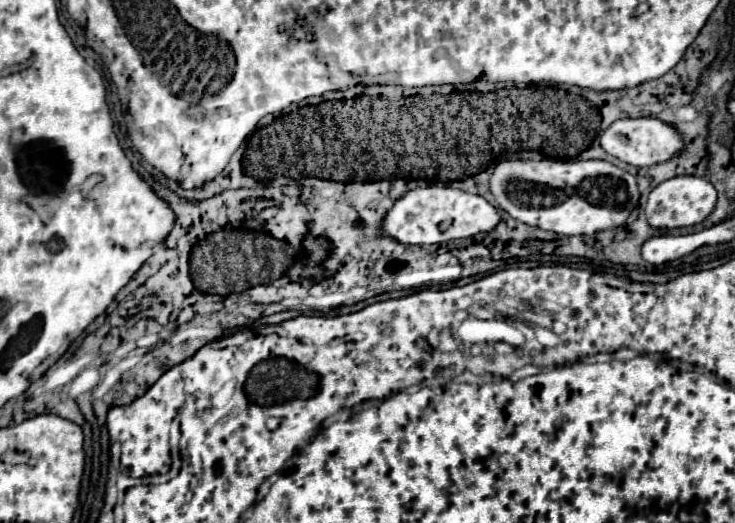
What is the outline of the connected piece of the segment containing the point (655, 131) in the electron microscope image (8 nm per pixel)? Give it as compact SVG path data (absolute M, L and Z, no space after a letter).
M638 118L638 119L619 119L600 136L600 146L616 156L618 160L638 166L638 168L648 168L660 162L670 160L672 156L680 154L684 150L684 140L680 132L672 126L656 118Z

